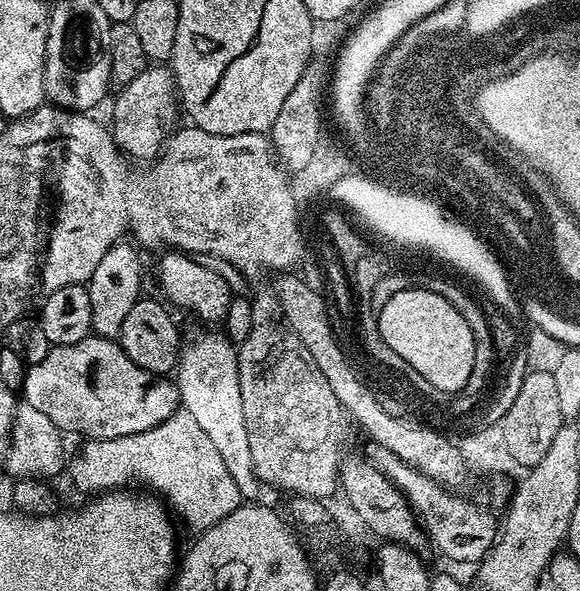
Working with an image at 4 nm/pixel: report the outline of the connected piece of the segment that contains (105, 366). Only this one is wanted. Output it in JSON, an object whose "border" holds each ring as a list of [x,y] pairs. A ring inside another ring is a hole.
{"border":[[[93,334],[82,338],[82,342],[77,344],[54,346],[42,362],[27,365],[22,395],[30,406],[34,406],[34,410],[46,414],[46,418],[50,418],[61,433],[77,432],[84,440],[109,440],[124,438],[126,434],[142,434],[142,430],[158,426],[181,407],[179,390],[171,379],[157,379],[149,388],[148,383],[148,372],[134,366],[115,339]]]}

